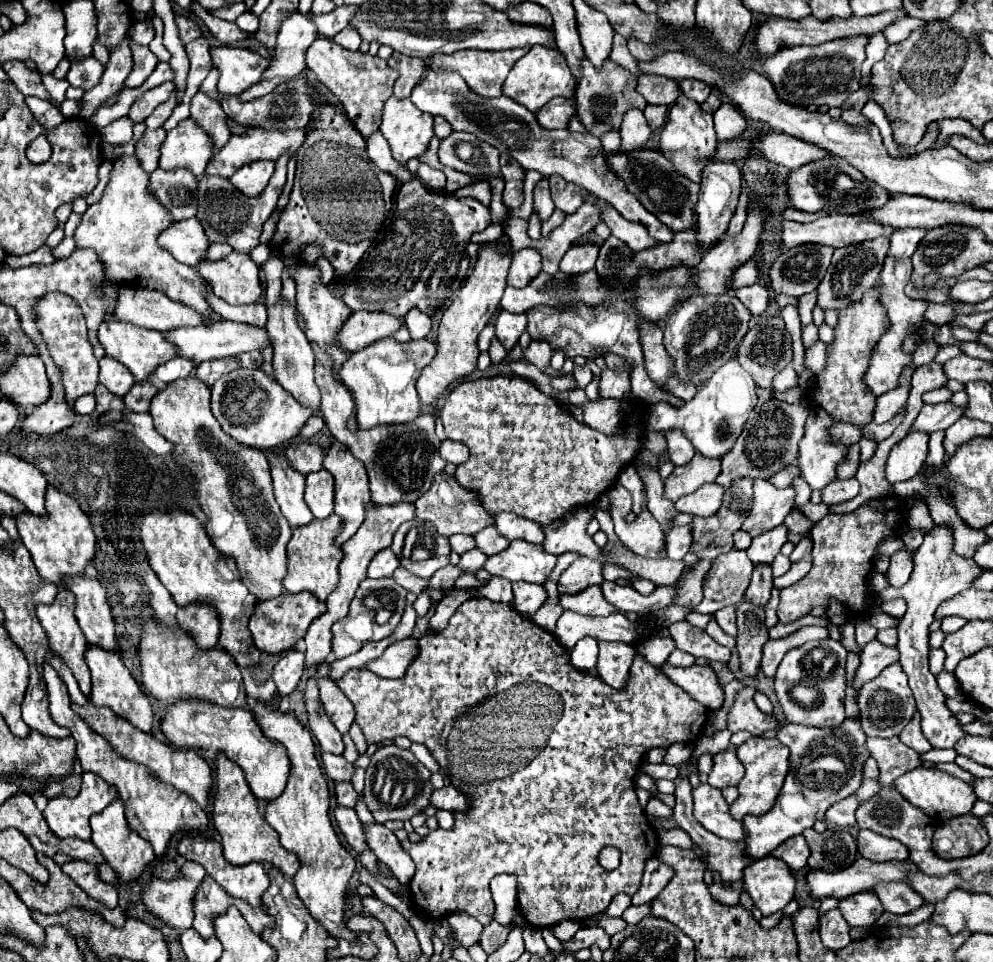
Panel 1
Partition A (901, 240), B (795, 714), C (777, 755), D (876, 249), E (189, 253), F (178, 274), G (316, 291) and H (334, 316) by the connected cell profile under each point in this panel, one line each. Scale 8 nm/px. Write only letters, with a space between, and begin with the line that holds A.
A
B
C
D
E
F
G H

